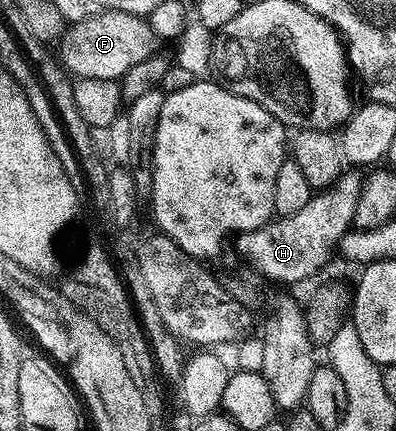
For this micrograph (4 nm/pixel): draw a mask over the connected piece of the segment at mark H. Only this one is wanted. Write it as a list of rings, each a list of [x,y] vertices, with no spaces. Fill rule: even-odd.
[[[347,169],[329,189],[315,193],[291,218],[275,217],[260,228],[237,235],[236,241],[250,250],[253,267],[266,280],[274,282],[302,282],[326,266],[335,251],[339,239],[350,231],[356,216],[356,200],[364,178],[357,169]],[[359,174],[359,175],[358,175]]]

